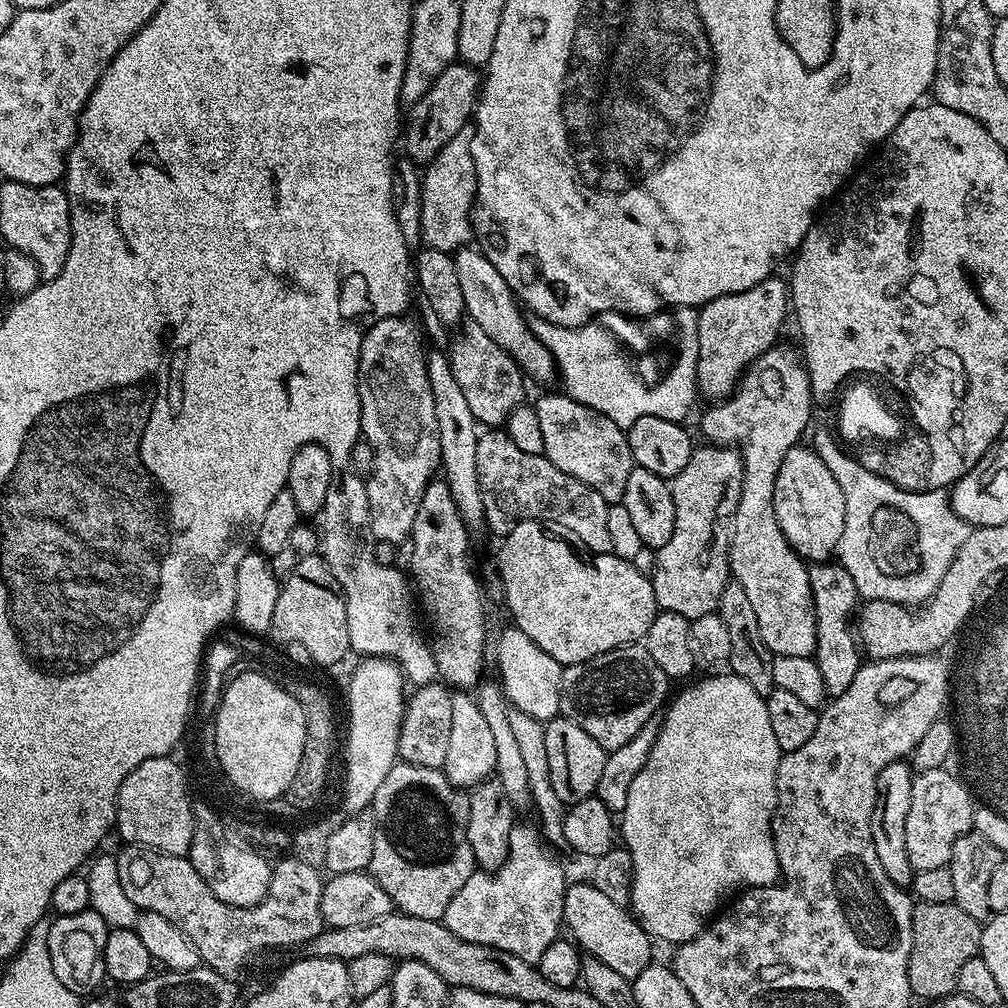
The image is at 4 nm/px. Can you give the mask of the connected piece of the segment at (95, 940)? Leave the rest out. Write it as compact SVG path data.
M91 910L82 914L56 916L49 923L50 966L54 966L54 974L58 974L58 982L62 982L66 990L77 994L92 994L100 983L105 983L104 951L109 931L107 922Z

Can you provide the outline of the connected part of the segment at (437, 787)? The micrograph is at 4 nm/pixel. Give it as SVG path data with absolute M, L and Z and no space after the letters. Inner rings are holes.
M398 762L386 774L382 786L378 786L376 796L370 805L370 820L374 834L374 854L370 865L370 875L390 894L393 905L405 916L443 921L450 898L462 890L466 878L477 871L474 850L468 837L470 822L469 793L463 788L455 788L439 768L414 766Z

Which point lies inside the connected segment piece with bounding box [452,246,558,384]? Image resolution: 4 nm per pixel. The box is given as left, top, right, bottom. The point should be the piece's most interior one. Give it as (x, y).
(488, 302)

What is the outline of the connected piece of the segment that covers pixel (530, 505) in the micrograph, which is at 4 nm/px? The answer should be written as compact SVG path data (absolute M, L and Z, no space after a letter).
M484 430L479 433L478 486L482 494L484 522L489 533L492 531L503 534L519 520L539 520L548 526L557 524L561 528L557 528L561 533L567 534L573 541L581 540L588 547L585 549L589 553L608 554L612 551L610 533L606 526L606 514L610 505L602 498L602 494L578 482L578 478L570 478L570 474L562 474L562 470L558 470L558 466L554 466L554 462L550 462L546 457L526 454L526 450L518 450L518 446L514 446L507 431Z

